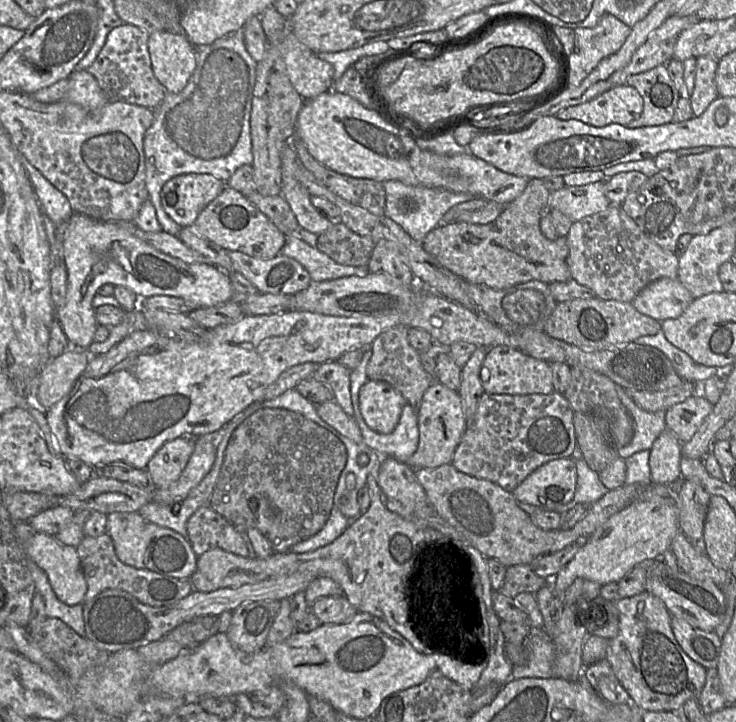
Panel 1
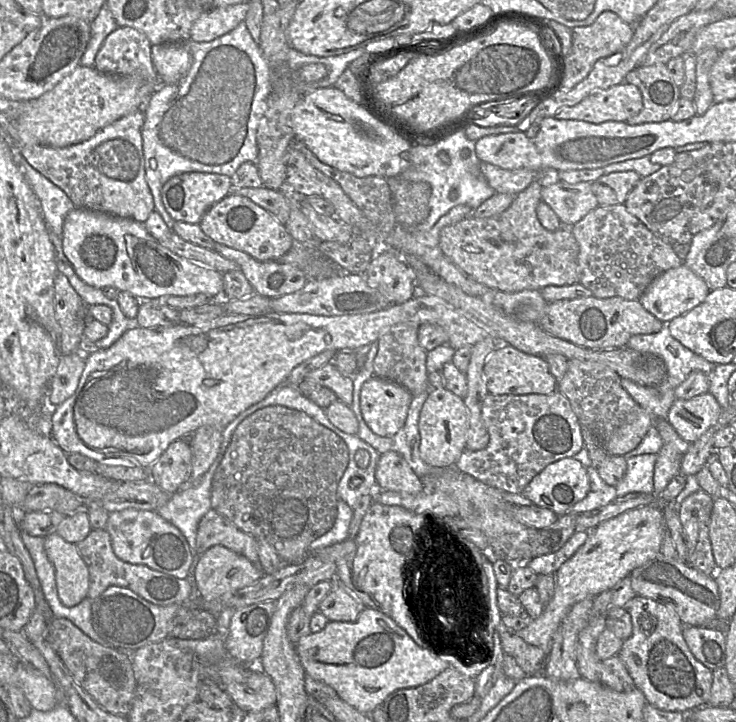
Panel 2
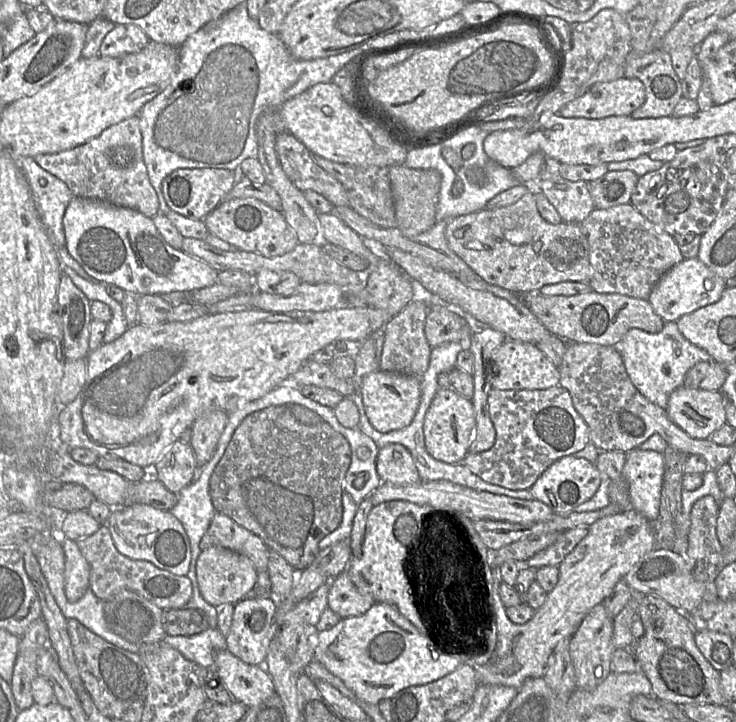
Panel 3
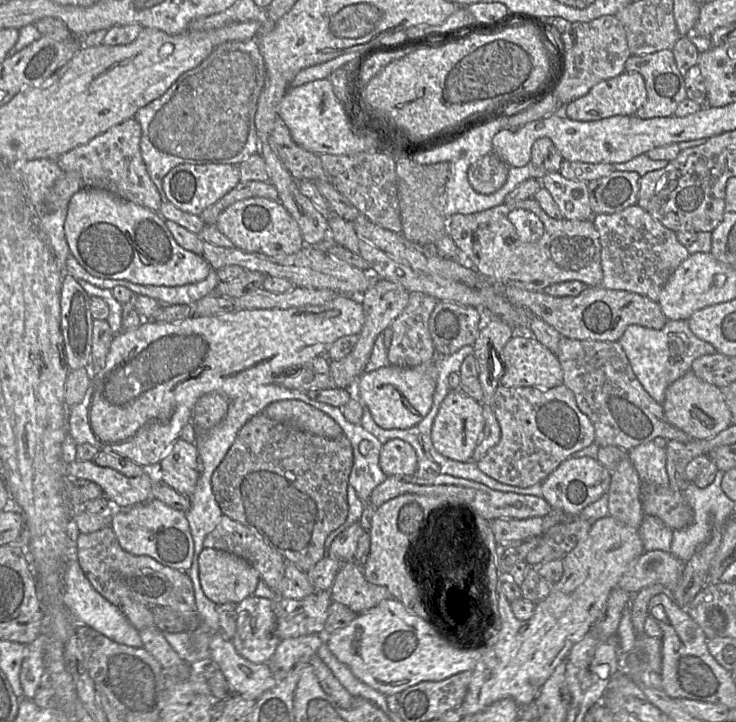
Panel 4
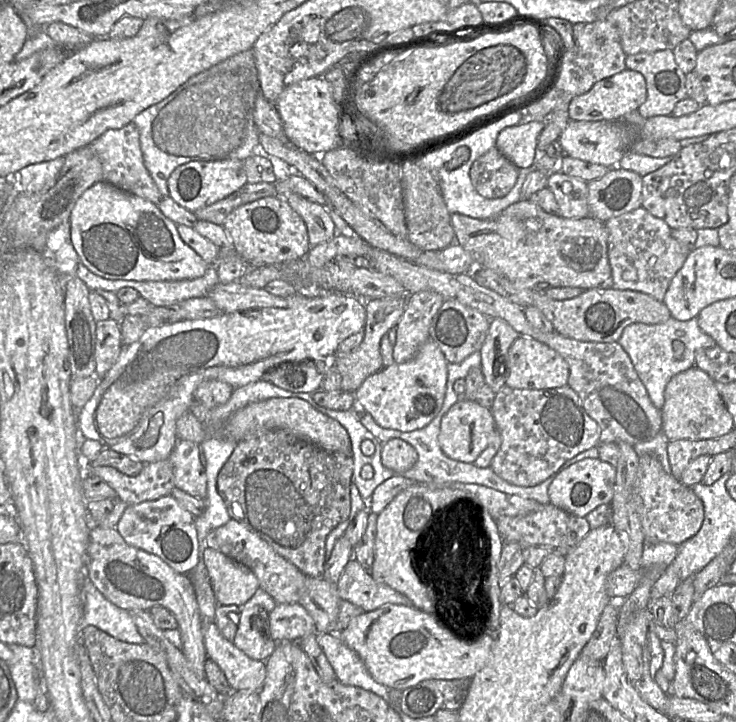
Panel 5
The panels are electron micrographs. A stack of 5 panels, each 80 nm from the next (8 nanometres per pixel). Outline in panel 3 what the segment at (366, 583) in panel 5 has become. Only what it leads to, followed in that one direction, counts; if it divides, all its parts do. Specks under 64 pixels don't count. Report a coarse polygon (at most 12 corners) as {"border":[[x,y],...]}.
{"border":[[346,570],[330,580],[328,608],[342,619],[375,603],[355,587]]}

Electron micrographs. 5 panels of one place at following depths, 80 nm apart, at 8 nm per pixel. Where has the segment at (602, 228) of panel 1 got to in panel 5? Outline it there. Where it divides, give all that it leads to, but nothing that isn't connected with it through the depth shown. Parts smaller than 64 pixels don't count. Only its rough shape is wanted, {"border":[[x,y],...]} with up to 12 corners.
{"border":[[645,208],[604,222],[612,287],[662,301],[692,250]]}

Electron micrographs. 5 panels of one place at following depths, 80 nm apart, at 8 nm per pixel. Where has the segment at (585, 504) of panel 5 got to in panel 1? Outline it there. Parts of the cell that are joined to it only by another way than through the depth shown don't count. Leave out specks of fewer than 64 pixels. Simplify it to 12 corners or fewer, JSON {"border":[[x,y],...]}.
{"border":[[575,461],[536,468],[511,493],[554,511],[573,499]]}

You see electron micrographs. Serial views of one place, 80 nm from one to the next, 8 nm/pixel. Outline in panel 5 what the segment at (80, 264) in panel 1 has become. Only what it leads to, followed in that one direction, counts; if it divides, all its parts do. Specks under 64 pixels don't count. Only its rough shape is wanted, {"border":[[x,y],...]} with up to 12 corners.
{"border":[[104,181],[71,211],[105,279],[191,280],[209,267],[158,205]]}

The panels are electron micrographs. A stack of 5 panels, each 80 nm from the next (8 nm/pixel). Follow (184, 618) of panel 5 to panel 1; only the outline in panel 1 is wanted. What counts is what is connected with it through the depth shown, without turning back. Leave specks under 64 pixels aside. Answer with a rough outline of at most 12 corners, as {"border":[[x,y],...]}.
{"border":[[107,533],[76,549],[83,603],[105,590],[142,604],[175,604],[194,591],[179,580],[121,562]]}

